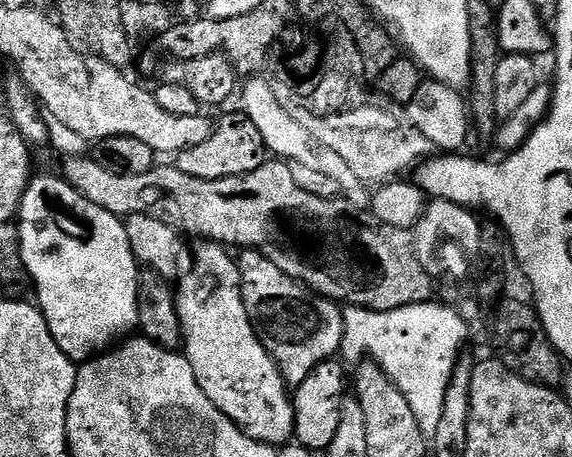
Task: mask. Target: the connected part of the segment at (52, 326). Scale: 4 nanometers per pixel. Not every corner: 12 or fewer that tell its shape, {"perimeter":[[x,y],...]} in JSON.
{"perimeter":[[35,174],[17,227],[37,307],[86,362],[139,322],[120,217]]}

